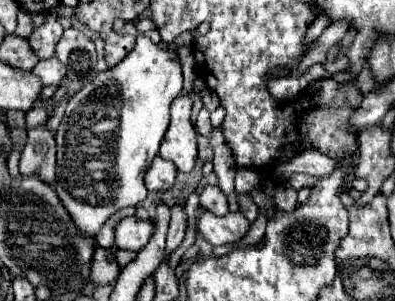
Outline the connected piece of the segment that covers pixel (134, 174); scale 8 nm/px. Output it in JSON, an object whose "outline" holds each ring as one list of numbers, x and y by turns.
{"outline":[[138,34,136,48,120,64,96,74,92,82,68,100,66,114,56,130,56,192,80,232,94,236,116,210,138,206,146,198,148,190,144,186,144,174,158,154,160,140,168,128,168,108,180,92,182,64,178,54,168,48,160,48,148,36]]}

